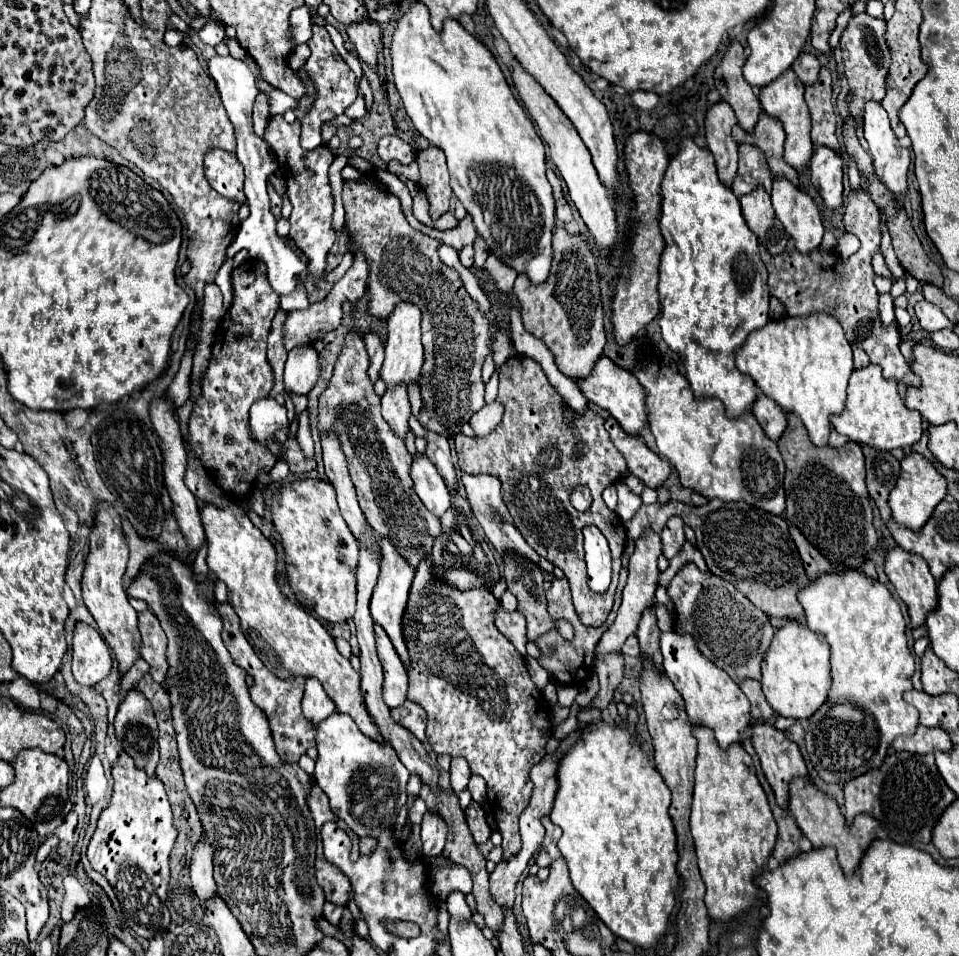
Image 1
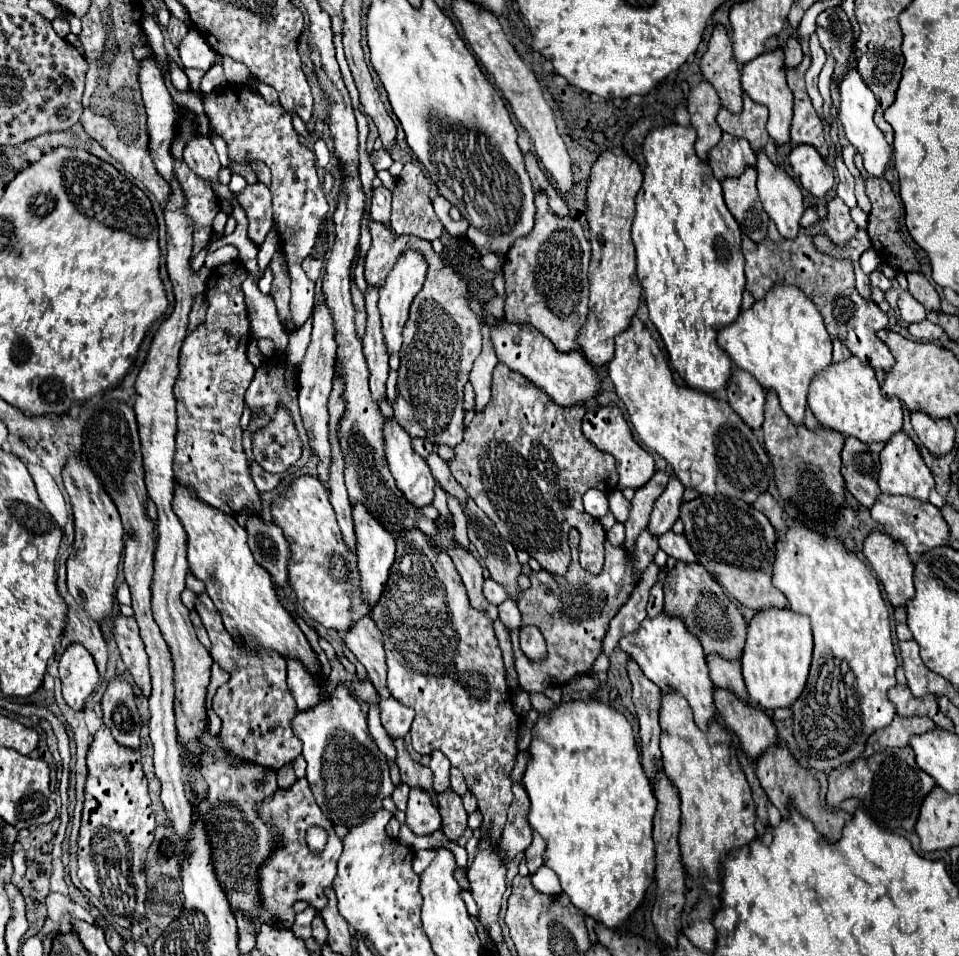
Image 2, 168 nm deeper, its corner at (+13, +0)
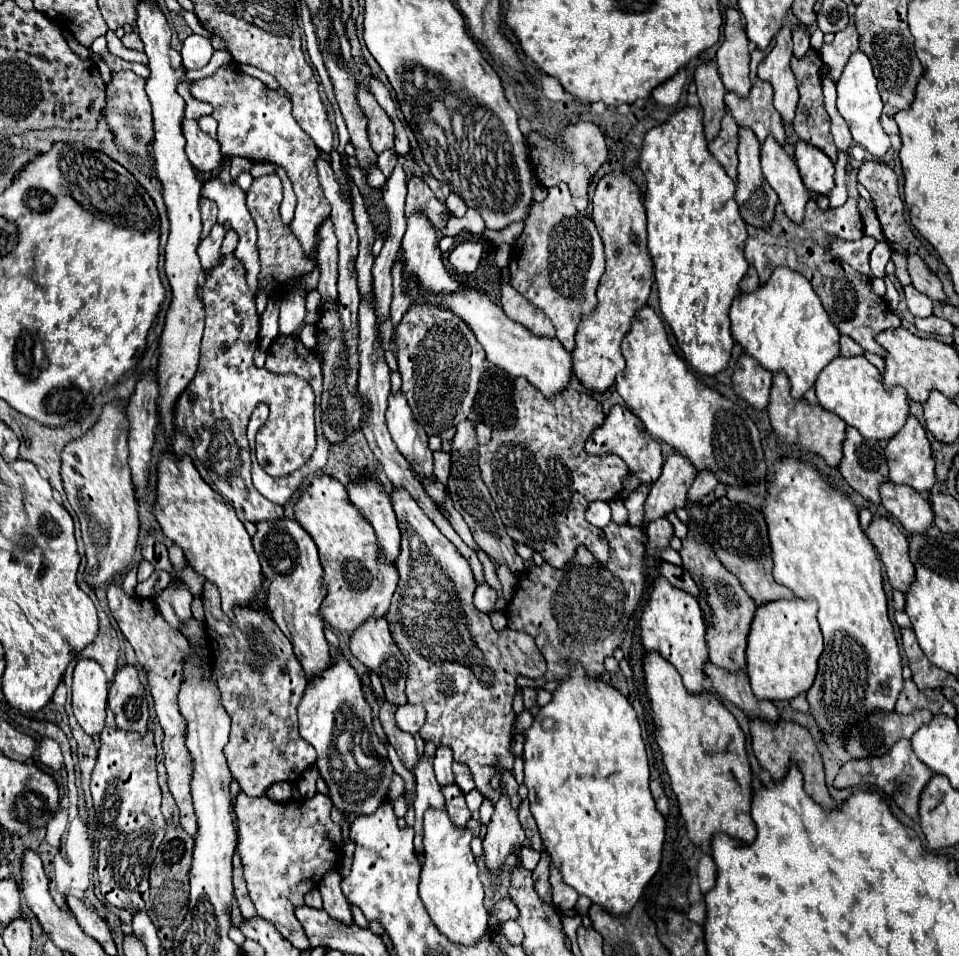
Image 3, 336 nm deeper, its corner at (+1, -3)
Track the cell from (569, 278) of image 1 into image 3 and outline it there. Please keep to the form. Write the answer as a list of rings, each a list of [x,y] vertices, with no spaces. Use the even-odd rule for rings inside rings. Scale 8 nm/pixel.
[[[560,183],[548,189],[548,197],[542,203],[532,203],[530,215],[526,219],[526,227],[512,245],[510,285],[552,319],[556,327],[556,339],[564,345],[566,351],[572,351],[574,333],[578,329],[578,323],[582,321],[582,315],[590,313],[596,307],[596,287],[604,273],[604,263],[606,261],[604,261],[604,251],[602,251],[602,239],[592,219],[588,215],[578,213],[578,209],[572,205],[568,185]]]

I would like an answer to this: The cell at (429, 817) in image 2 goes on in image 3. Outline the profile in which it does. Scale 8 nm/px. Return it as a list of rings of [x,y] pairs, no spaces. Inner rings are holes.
[[[420,755],[420,761],[416,763],[416,769],[412,771],[416,777],[416,799],[414,799],[414,813],[416,813],[416,823],[414,823],[414,847],[416,853],[422,854],[422,815],[426,809],[436,807],[444,809],[444,795],[440,791],[440,785],[434,777],[432,771],[432,761],[426,755]]]

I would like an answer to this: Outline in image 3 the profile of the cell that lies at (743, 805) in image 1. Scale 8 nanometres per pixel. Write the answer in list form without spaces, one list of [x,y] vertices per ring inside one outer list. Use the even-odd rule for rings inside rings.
[[[652,651],[644,655],[644,683],[646,693],[652,707],[652,719],[656,727],[656,743],[662,753],[662,763],[666,767],[666,773],[670,777],[670,787],[678,799],[680,815],[686,821],[688,837],[694,845],[702,845],[702,841],[710,841],[714,833],[726,833],[736,839],[744,839],[748,843],[756,837],[756,825],[750,817],[750,799],[752,799],[752,773],[750,763],[746,757],[746,737],[742,729],[738,727],[738,721],[734,715],[724,707],[724,703],[712,695],[710,691],[702,693],[688,693],[682,685],[680,673],[674,669],[672,663],[668,663],[660,653]]]

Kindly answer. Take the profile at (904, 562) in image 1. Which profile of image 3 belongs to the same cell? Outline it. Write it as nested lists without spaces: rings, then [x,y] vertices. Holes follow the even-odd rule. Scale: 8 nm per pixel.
[[[874,517],[866,535],[880,553],[890,585],[906,593],[914,581],[914,565],[908,557],[908,537],[888,517]]]

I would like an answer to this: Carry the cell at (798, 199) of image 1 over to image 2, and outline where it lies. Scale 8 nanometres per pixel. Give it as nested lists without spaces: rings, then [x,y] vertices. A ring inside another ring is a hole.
[[[764,152],[756,154],[758,164],[758,192],[764,206],[764,212],[774,220],[778,232],[784,238],[796,238],[800,230],[800,218],[804,214],[804,198],[796,182],[776,168]]]

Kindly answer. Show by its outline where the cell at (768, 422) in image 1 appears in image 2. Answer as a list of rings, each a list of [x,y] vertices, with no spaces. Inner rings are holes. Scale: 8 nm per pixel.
[[[732,368],[732,378],[728,382],[728,402],[734,412],[752,428],[758,430],[764,422],[764,390],[760,384],[744,370]]]

